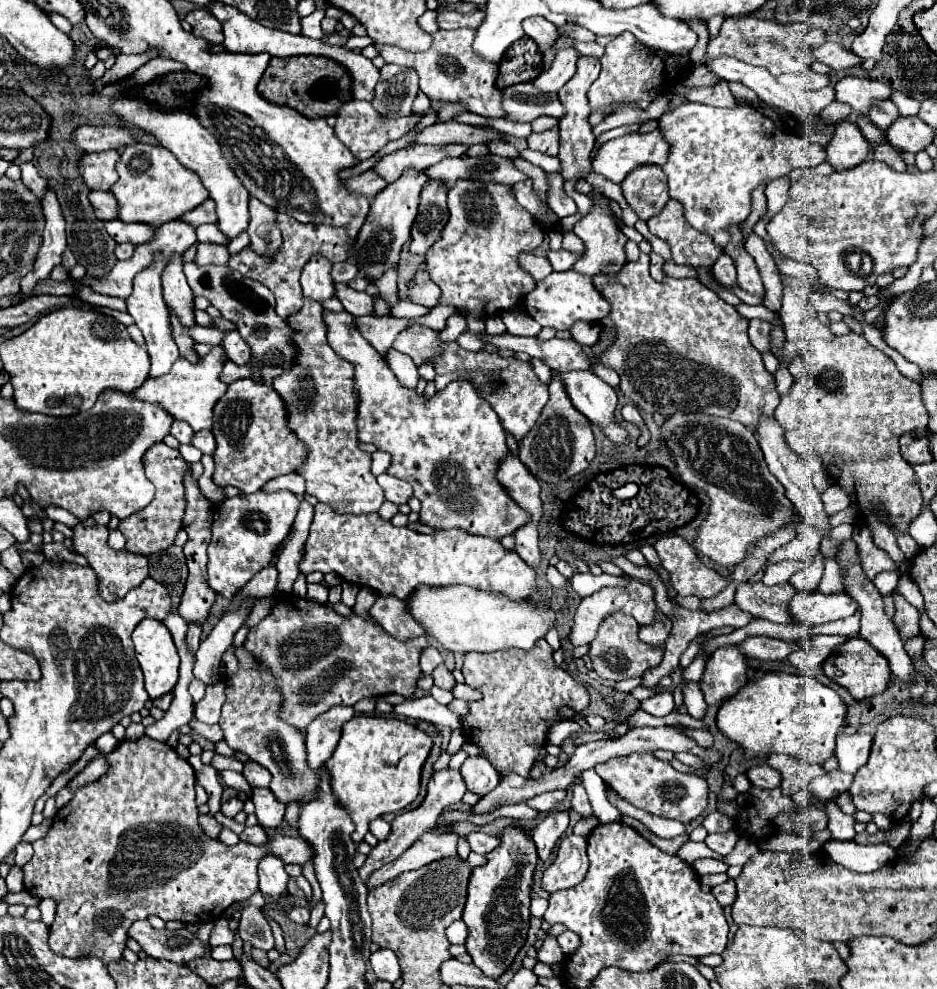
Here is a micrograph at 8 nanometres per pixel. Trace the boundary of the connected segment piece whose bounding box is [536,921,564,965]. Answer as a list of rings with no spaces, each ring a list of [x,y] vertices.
[[[542,921],[542,929],[546,931],[546,939],[544,939],[542,947],[538,949],[538,955],[536,955],[536,957],[538,957],[538,961],[542,961],[544,965],[556,965],[556,963],[560,963],[560,959],[564,959],[564,953],[562,953],[562,949],[560,949],[556,937],[550,935],[550,927],[552,927],[552,925],[548,925],[546,921]]]

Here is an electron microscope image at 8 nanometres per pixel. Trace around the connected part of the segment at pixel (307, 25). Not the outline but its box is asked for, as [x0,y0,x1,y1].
[302,2,330,39]

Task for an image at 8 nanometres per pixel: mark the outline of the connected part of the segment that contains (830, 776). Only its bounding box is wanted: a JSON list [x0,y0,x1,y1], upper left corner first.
[810,771,854,801]

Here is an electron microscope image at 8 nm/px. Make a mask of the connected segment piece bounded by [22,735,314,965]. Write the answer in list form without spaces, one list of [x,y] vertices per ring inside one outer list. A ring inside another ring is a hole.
[[[140,737],[138,741],[122,741],[112,753],[106,755],[110,769],[106,775],[102,775],[98,781],[88,783],[80,789],[76,789],[74,799],[62,807],[62,811],[56,813],[56,817],[52,819],[52,827],[46,833],[44,839],[38,839],[32,843],[34,847],[34,857],[22,867],[24,871],[24,887],[28,893],[46,899],[52,897],[58,903],[58,911],[56,911],[56,919],[50,927],[50,949],[56,955],[62,957],[80,957],[80,955],[96,955],[98,959],[102,959],[106,965],[110,961],[118,961],[122,959],[122,951],[124,951],[124,943],[128,939],[128,929],[134,921],[138,919],[148,919],[150,915],[158,915],[164,921],[182,921],[182,923],[212,923],[216,919],[222,917],[222,913],[234,903],[234,901],[244,901],[250,899],[256,891],[258,891],[258,863],[260,857],[264,855],[278,855],[284,863],[298,863],[304,865],[306,861],[312,861],[314,851],[312,847],[302,839],[302,837],[290,837],[290,835],[282,835],[282,833],[268,833],[268,843],[264,847],[256,847],[252,843],[244,843],[240,841],[236,847],[228,847],[218,839],[210,839],[208,835],[204,835],[204,831],[198,825],[198,807],[196,807],[196,793],[194,793],[194,769],[190,767],[188,761],[180,759],[176,755],[176,751],[172,747],[168,747],[166,743],[154,741],[150,737]]]

